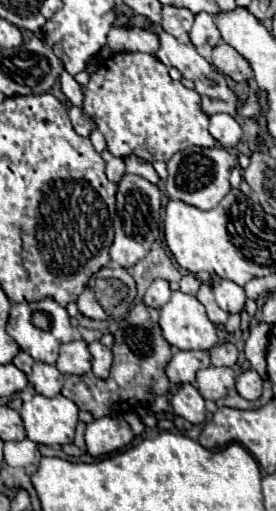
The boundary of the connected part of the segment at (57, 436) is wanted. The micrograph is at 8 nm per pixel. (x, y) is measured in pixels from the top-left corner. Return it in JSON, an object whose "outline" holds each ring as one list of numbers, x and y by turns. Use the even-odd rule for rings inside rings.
{"outline":[[35,394,29,402,23,402,19,410,27,438,45,446,63,446,73,442,77,412,79,408,75,402,63,394,57,394,55,398]]}

